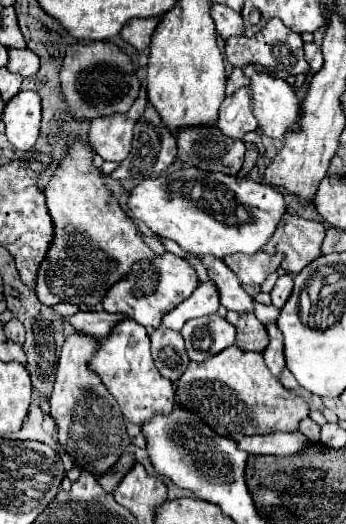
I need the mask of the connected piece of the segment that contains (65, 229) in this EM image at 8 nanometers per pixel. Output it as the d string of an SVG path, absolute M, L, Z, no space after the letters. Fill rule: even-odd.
M75 142L69 146L69 154L63 162L59 162L53 180L45 186L47 196L47 208L55 224L55 238L51 242L51 250L47 252L45 262L41 264L39 278L37 278L37 298L45 306L53 306L59 302L71 302L71 304L89 304L99 306L105 292L121 278L125 278L131 270L131 264L137 260L151 260L153 252L145 246L145 242L135 232L135 222L127 218L127 214L121 210L119 202L113 198L111 190L105 186L101 172L93 166L93 150L89 144Z

